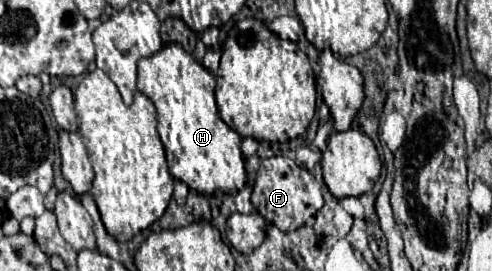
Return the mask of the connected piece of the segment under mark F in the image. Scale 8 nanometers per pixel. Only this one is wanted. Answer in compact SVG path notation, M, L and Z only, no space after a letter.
M273 156L265 158L259 166L251 202L269 224L275 224L283 232L291 232L303 226L311 216L315 216L321 210L323 196L321 196L321 186L307 172L307 168L297 166L291 158Z

